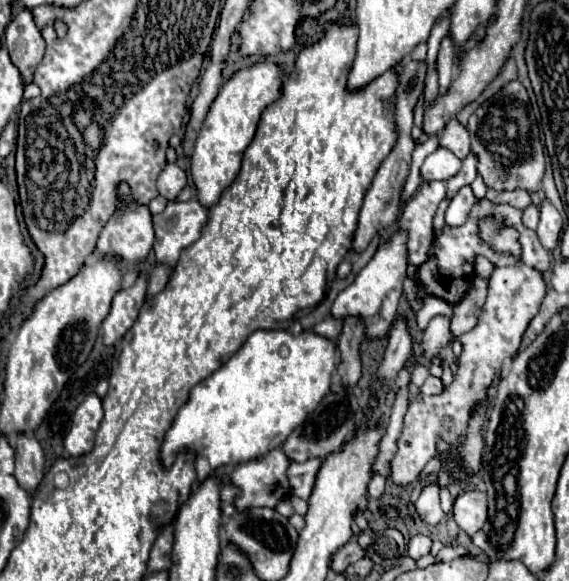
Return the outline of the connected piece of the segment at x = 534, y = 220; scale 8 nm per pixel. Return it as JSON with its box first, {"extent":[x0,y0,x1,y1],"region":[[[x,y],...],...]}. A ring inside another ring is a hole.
{"extent":[522,204,538,230],"region":[[[530,204],[530,206],[524,210],[524,214],[522,214],[522,224],[524,224],[526,228],[530,228],[530,230],[536,230],[536,226],[538,226],[538,208],[536,208],[534,204]]]}

